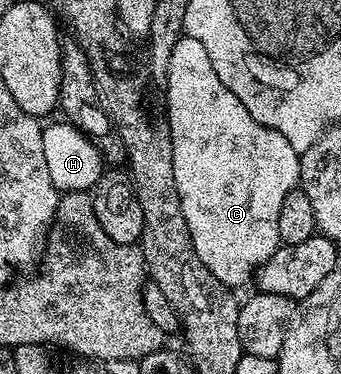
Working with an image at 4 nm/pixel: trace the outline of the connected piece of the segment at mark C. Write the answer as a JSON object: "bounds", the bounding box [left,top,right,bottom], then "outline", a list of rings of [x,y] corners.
{"bounds":[165,35,300,287],"outline":[[[184,35],[173,47],[173,55],[169,55],[169,71],[165,88],[167,88],[167,109],[171,112],[169,115],[166,114],[165,120],[168,127],[171,128],[173,175],[181,199],[181,211],[185,215],[185,223],[189,223],[189,235],[193,239],[193,247],[197,251],[201,263],[205,263],[205,267],[209,267],[209,271],[213,271],[213,275],[217,275],[217,279],[221,279],[223,285],[228,287],[243,285],[254,278],[260,267],[274,255],[281,244],[277,235],[277,215],[281,212],[281,202],[285,199],[285,195],[289,195],[289,191],[293,191],[299,185],[300,153],[291,146],[289,139],[285,139],[285,135],[257,123],[257,119],[253,119],[253,115],[249,115],[249,111],[245,111],[245,103],[241,103],[241,99],[237,99],[237,95],[233,95],[233,91],[229,91],[229,87],[225,87],[225,83],[221,83],[221,79],[217,77],[217,71],[213,69],[213,62],[205,51],[205,46],[197,43],[197,39]]]}

